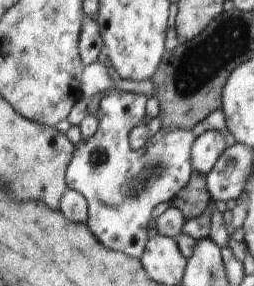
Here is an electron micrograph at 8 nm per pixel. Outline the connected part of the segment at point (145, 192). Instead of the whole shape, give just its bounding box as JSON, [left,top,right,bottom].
[66,91,232,259]

